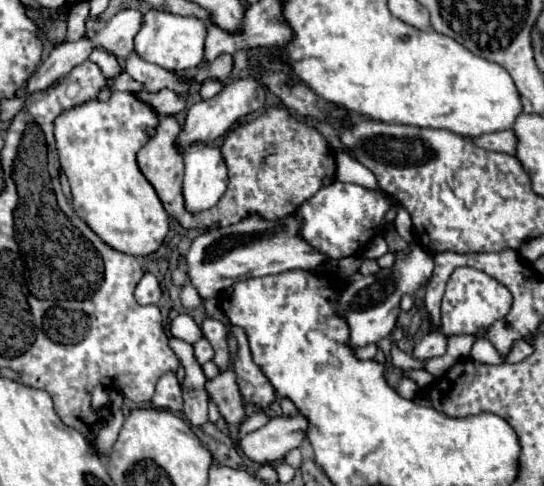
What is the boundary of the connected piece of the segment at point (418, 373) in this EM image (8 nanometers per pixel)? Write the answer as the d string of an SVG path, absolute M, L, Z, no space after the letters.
M425 369L409 371L409 373L407 373L407 377L409 377L409 379L413 379L413 381L419 385L419 389L425 389L427 385L431 385L431 381L435 381L435 377L433 377L431 373L427 373Z

